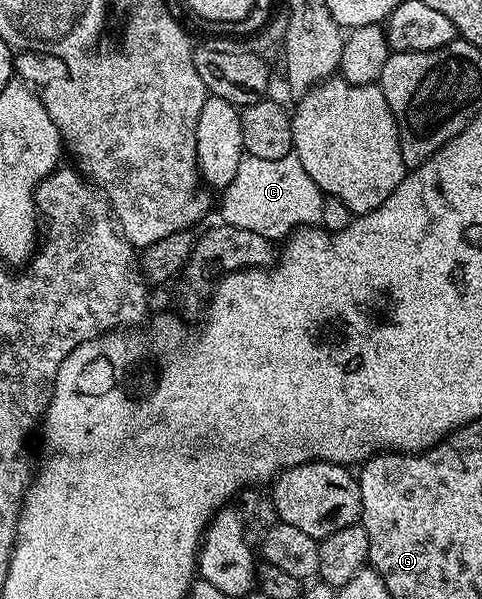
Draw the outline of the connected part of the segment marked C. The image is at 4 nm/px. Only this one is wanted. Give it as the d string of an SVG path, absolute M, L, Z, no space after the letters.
M294 153L278 160L244 155L224 194L220 218L224 225L255 232L274 242L288 237L297 227L320 223L325 199Z

